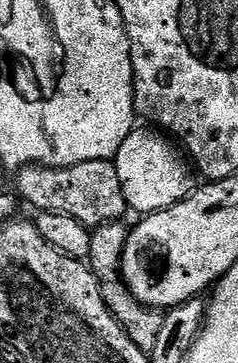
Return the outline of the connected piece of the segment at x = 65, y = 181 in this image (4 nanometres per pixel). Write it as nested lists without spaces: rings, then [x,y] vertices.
[[[112,160],[85,161],[72,167],[32,165],[22,168],[18,175],[18,198],[35,207],[36,212],[65,213],[92,229],[122,220],[122,215],[128,214],[125,193],[121,189],[121,177],[117,177],[117,169]]]

